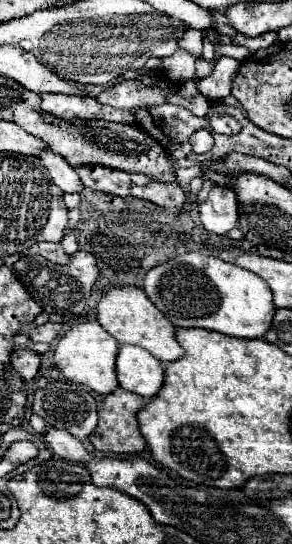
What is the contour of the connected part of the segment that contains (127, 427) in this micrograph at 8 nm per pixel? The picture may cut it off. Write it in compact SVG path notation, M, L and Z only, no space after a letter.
M117 387L111 395L105 395L103 399L99 399L99 403L97 403L99 425L89 435L89 441L93 443L93 447L103 453L123 453L123 455L145 451L147 441L143 439L139 425L137 425L137 413L145 407L147 407L147 399L143 399L141 395L135 395L131 391L125 391L121 387Z

